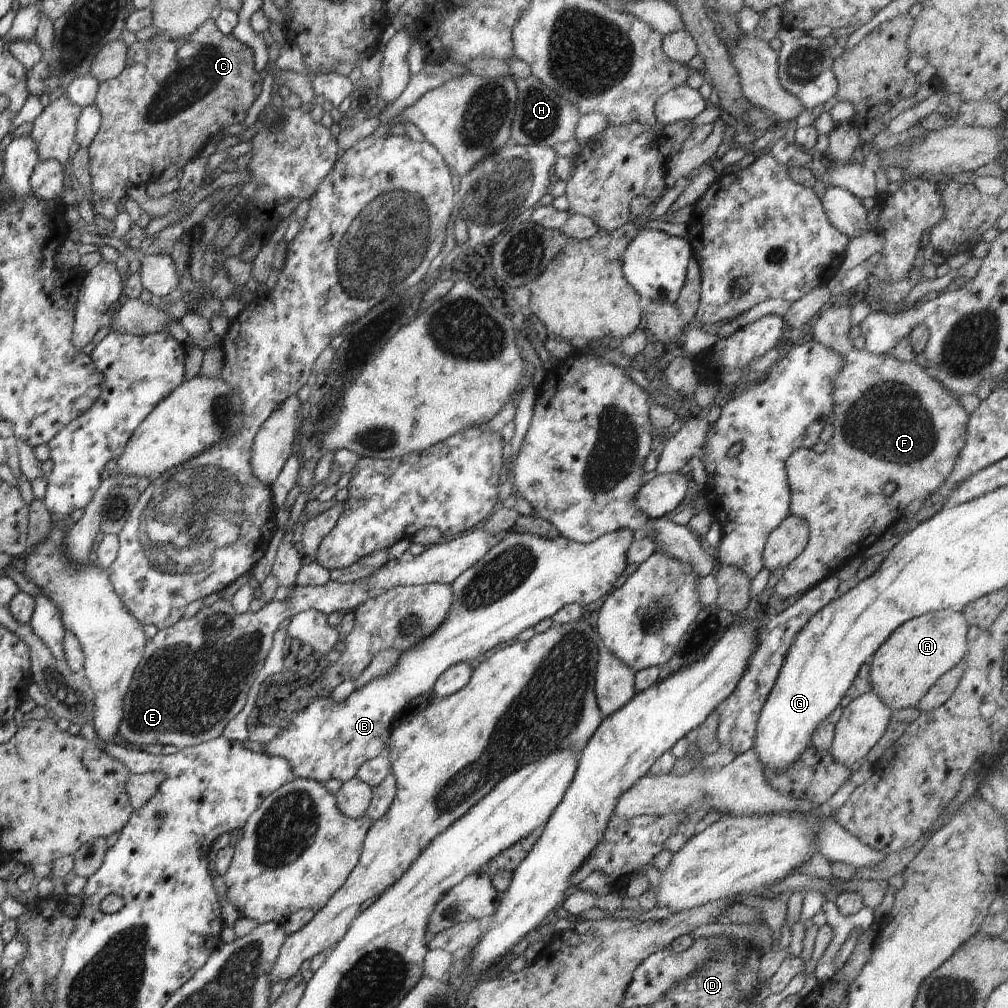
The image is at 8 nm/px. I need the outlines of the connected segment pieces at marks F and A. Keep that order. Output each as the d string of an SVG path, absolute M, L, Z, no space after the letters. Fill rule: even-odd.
M843 302L839 305L833 305L830 308L823 311L816 324L814 324L814 341L818 341L826 348L832 349L841 354L843 358L843 366L840 376L834 383L833 387L833 412L836 414L836 420L834 420L834 434L827 442L827 449L823 454L818 454L812 449L798 449L794 451L785 462L789 487L791 490L791 503L790 512L791 515L803 518L803 521L807 522L809 528L809 541L802 551L800 556L797 556L787 567L782 574L782 577L776 584L775 593L780 598L788 598L793 594L800 594L800 592L808 592L812 587L815 587L820 581L823 581L828 576L834 574L837 566L844 564L849 557L864 554L870 546L872 546L877 540L880 540L882 535L891 529L892 525L897 520L904 517L906 512L906 506L916 500L916 498L926 498L931 495L937 488L947 479L947 476L951 474L952 469L956 466L956 462L959 458L960 450L965 445L965 436L967 431L967 424L969 421L969 413L967 410L956 400L948 390L942 386L938 381L934 380L918 363L905 363L896 360L890 354L875 355L869 350L856 349L853 340L848 337L848 328L851 324L851 307L848 303ZM886 483L893 483L895 485L895 491L892 495L888 496L884 494L883 486Z
M942 609L899 626L870 660L872 692L892 710L915 707L936 681L967 655L966 619L960 610Z

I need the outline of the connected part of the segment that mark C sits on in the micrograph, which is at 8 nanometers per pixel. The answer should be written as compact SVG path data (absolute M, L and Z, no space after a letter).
M210 17L206 22L203 22L190 36L171 39L164 33L156 35L145 41L136 41L127 47L127 59L124 70L113 79L102 81L99 84L98 94L96 95L94 105L101 114L101 125L94 136L94 140L87 148L89 150L89 173L91 174L91 190L94 194L92 207L95 212L100 213L104 218L112 220L116 218L121 211L119 201L126 198L127 189L132 187L143 186L146 187L151 183L156 182L159 176L162 175L168 166L173 164L180 164L184 166L190 158L196 153L199 153L205 144L210 140L220 135L225 128L232 126L232 124L242 123L247 115L248 109L252 103L258 98L262 92L263 75L259 74L254 69L254 53L248 45L242 43L234 35L225 35L218 30L215 20Z

